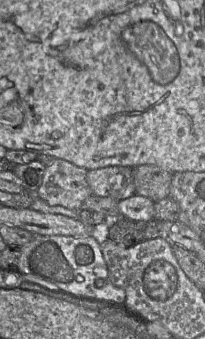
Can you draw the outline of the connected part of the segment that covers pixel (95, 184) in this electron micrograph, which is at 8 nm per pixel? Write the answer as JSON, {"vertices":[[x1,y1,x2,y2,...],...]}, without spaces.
{"vertices":[[107,166,87,171,87,183,93,195,121,201,135,194,133,168]]}

